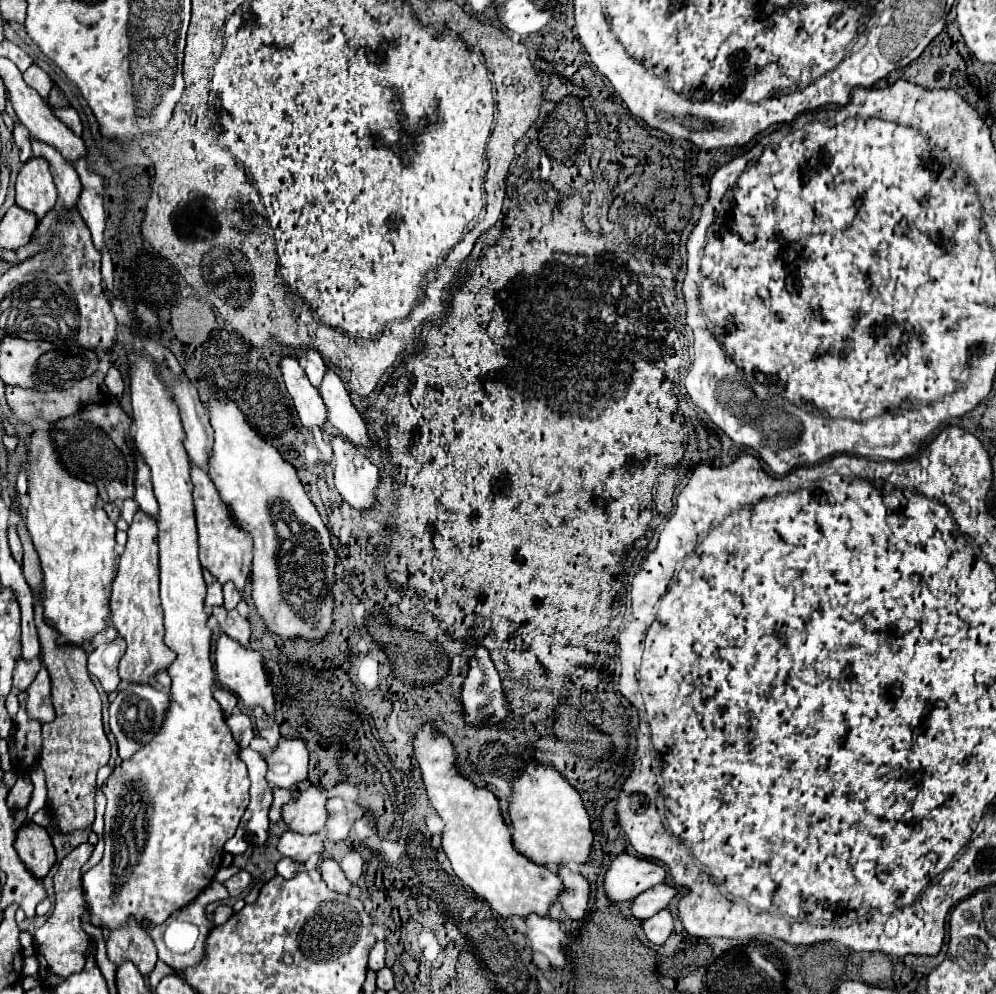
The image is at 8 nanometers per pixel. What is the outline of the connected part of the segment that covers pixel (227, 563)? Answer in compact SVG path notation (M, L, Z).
M192 465L192 483L194 483L194 505L196 505L196 521L200 535L200 563L218 581L232 579L236 589L242 593L250 577L250 565L252 565L250 535L246 535L238 525L234 525L234 519L230 517L226 505L222 505L222 499L218 497L218 491L214 489L214 483L210 481L208 473L198 469L196 465Z

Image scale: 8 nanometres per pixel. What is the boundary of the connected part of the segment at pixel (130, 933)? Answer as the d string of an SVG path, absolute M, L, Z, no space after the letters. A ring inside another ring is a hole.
M126 925L126 929L110 931L106 949L108 949L108 959L114 965L122 965L124 961L130 961L138 967L138 971L144 977L150 975L150 971L158 961L154 943L140 925Z

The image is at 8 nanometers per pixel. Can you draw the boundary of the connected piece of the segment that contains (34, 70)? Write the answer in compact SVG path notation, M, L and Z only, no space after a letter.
M30 65L26 71L24 71L24 81L32 87L32 89L36 89L40 95L48 95L50 93L50 89L52 89L52 81L50 81L50 77L38 67L38 65Z

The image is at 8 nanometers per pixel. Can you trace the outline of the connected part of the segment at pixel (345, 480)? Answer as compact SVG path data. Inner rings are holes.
M340 437L332 439L334 449L334 483L342 499L358 509L366 511L378 503L376 491L380 487L380 471L378 467L350 441Z

